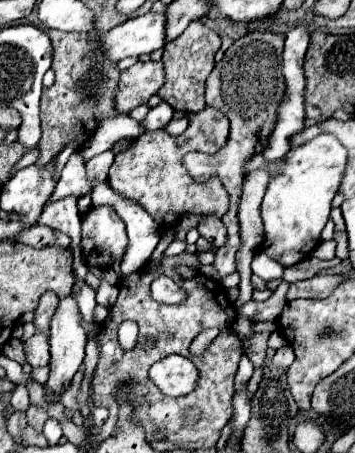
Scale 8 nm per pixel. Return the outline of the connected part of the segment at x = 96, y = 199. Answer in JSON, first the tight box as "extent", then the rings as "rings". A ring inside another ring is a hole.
{"extent":[92,182,160,276],"rings":[[[108,182],[98,184],[92,190],[92,206],[110,206],[122,218],[128,232],[128,248],[124,256],[124,264],[120,264],[122,276],[128,276],[134,270],[140,270],[152,256],[156,244],[160,242],[160,228],[146,210],[134,200],[122,198],[108,186]]]}

